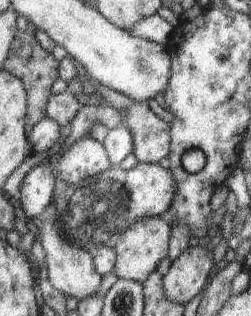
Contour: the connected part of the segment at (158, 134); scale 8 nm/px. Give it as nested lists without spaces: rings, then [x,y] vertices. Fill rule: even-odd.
[[[131,100],[129,106],[121,110],[127,113],[123,124],[132,133],[134,143],[133,153],[138,161],[150,164],[165,163],[170,152],[170,126],[167,122],[153,113],[146,101],[138,102]]]

